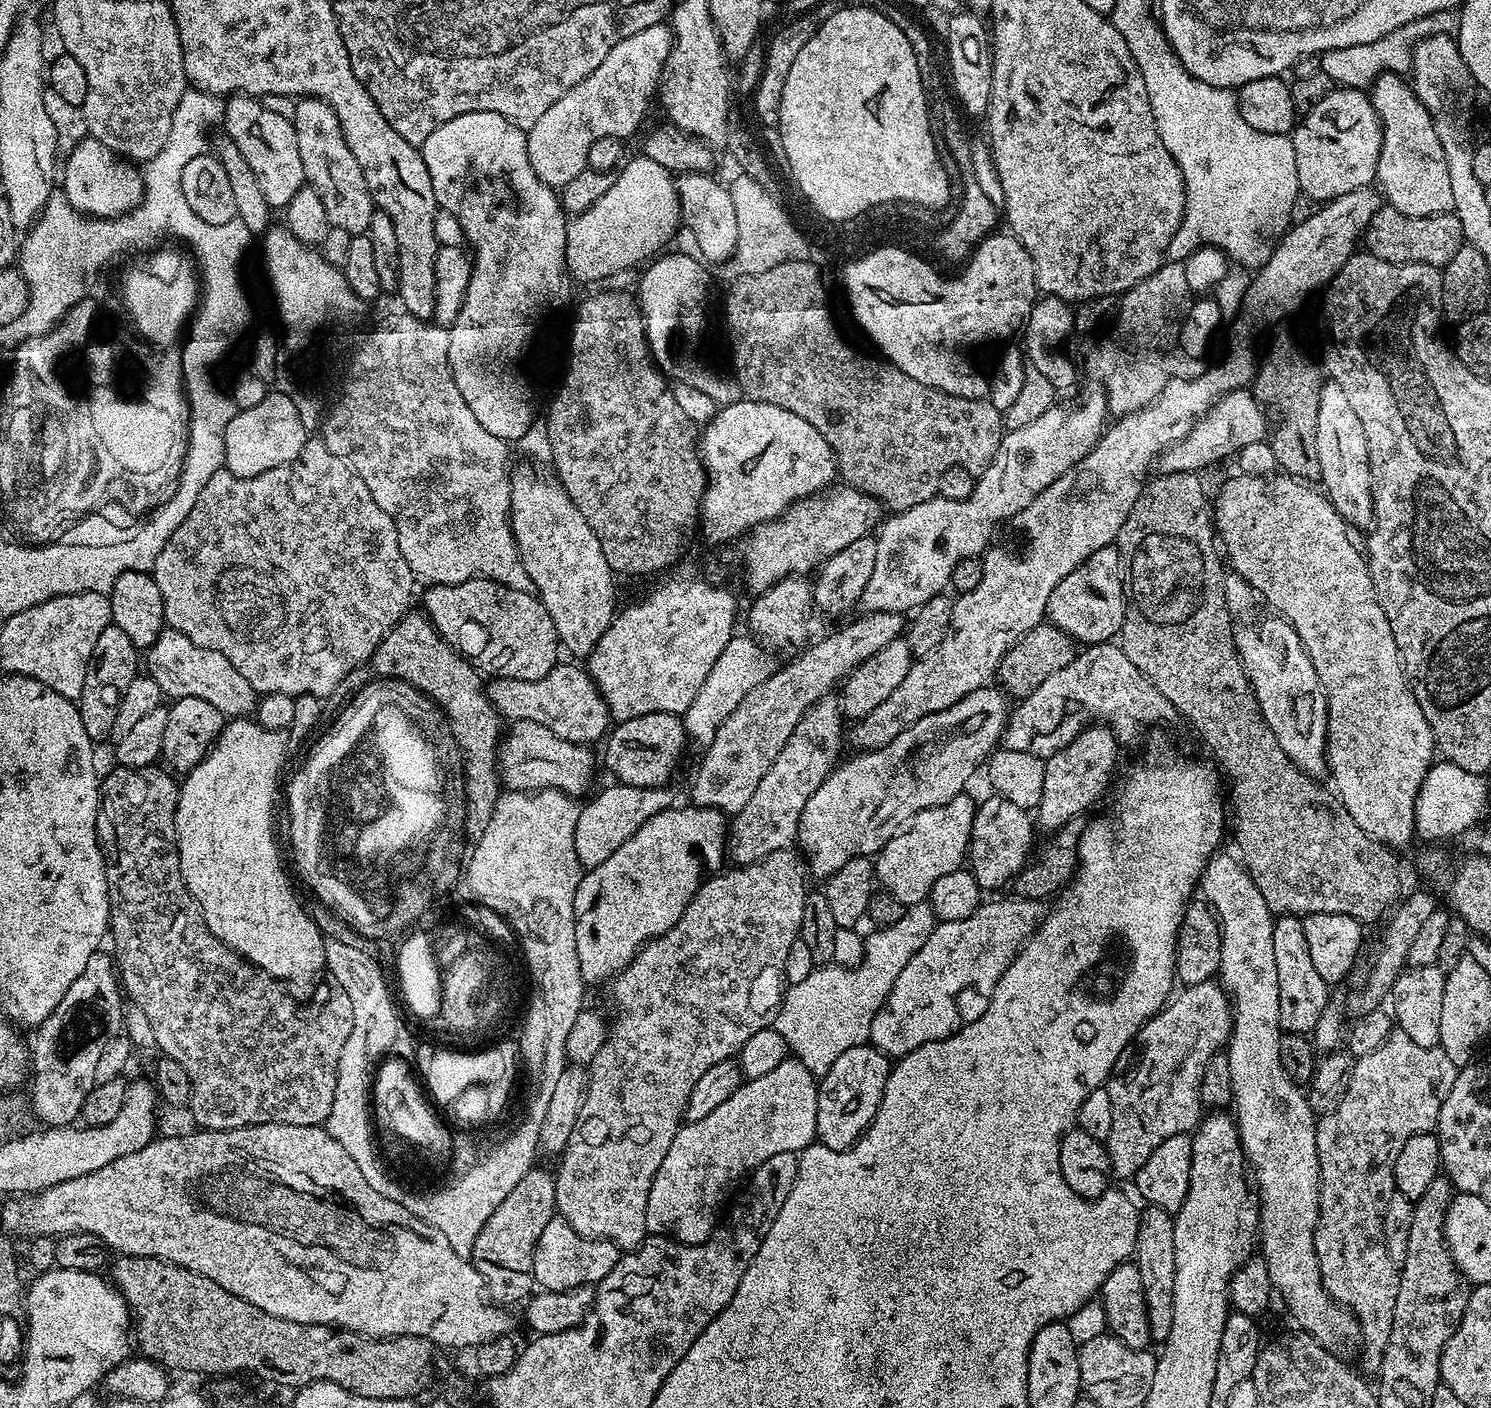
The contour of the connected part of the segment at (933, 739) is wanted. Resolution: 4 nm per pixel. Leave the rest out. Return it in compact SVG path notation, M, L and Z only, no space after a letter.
M992 687L974 690L954 706L914 722L881 748L857 751L845 764L837 763L806 802L798 826L798 848L811 875L827 878L850 858L875 857L916 812L937 808L967 789L976 767L997 747L1010 715L1009 697Z

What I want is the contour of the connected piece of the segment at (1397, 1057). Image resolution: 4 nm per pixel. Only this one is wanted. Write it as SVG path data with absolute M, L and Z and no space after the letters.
M1393 1030L1389 1037L1376 1050L1366 1053L1364 1056L1355 1057L1348 1076L1348 1084L1345 1086L1337 1106L1332 1112L1325 1112L1319 1117L1316 1125L1316 1145L1318 1146L1318 1166L1320 1167L1320 1217L1314 1230L1314 1246L1316 1257L1320 1267L1320 1277L1325 1288L1339 1303L1347 1306L1356 1314L1356 1321L1360 1323L1360 1339L1362 1341L1362 1353L1364 1352L1364 1364L1372 1370L1379 1369L1386 1342L1390 1342L1390 1326L1394 1326L1394 1298L1398 1298L1398 1286L1400 1285L1400 1268L1390 1258L1384 1241L1384 1215L1386 1214L1386 1202L1390 1202L1393 1192L1396 1191L1394 1182L1394 1162L1398 1158L1398 1150L1406 1146L1406 1142L1414 1134L1432 1132L1438 1122L1438 1114L1442 1110L1442 1102L1446 1102L1446 1094L1450 1094L1450 1086L1454 1086L1458 1066L1450 1062L1450 1054L1439 1046L1427 1048L1418 1046L1418 1042L1412 1041L1408 1035L1399 1030Z

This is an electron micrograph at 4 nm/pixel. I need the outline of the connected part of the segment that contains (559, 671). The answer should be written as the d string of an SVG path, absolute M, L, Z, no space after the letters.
M558 662L546 674L537 680L523 680L504 674L497 680L487 681L486 695L496 711L505 721L538 722L563 740L574 741L576 744L592 744L599 741L609 729L610 717L608 708L600 692L588 675L585 667Z

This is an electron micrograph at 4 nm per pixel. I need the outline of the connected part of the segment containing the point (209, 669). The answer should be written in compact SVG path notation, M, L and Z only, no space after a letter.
M165 630L160 637L147 649L146 656L153 664L157 682L162 685L169 697L179 698L193 696L210 702L210 706L218 706L218 710L226 718L244 718L255 709L258 703L258 693L222 654L214 650L206 650L202 646L194 646L190 638L181 632Z

